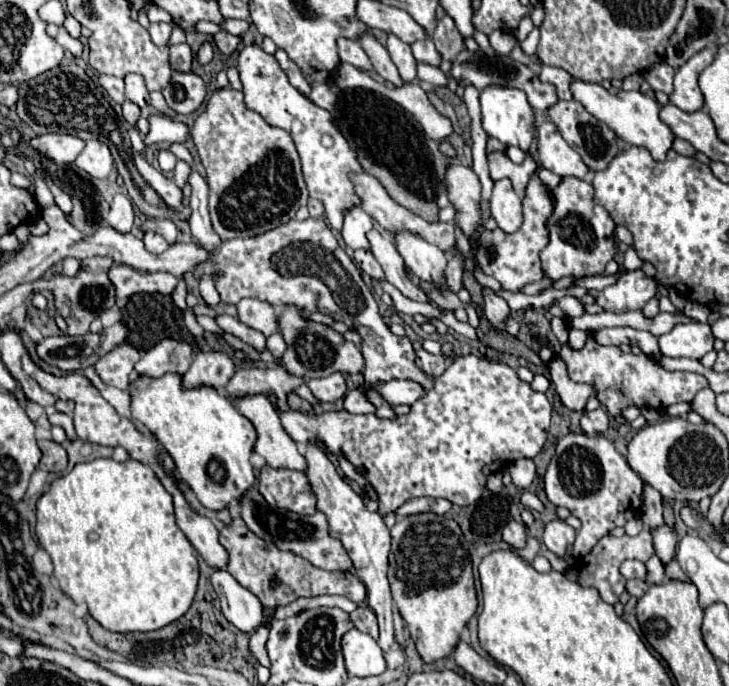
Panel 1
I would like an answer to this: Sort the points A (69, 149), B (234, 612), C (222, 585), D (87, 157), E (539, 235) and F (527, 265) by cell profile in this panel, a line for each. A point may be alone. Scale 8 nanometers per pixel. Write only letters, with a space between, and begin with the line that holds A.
A
B C
D
E F

